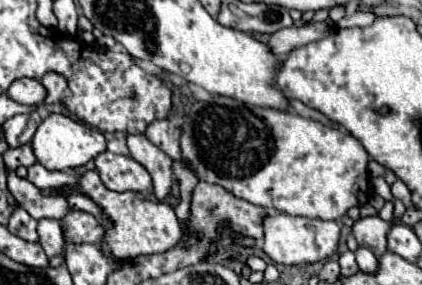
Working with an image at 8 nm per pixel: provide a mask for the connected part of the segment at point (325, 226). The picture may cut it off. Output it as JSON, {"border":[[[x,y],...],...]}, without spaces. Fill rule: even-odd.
{"border":[[[270,213],[262,221],[264,225],[264,253],[284,265],[302,265],[302,263],[314,263],[320,259],[328,259],[336,247],[340,237],[340,227],[336,221],[324,221],[324,219],[306,219],[306,217],[290,217],[286,213]]]}

